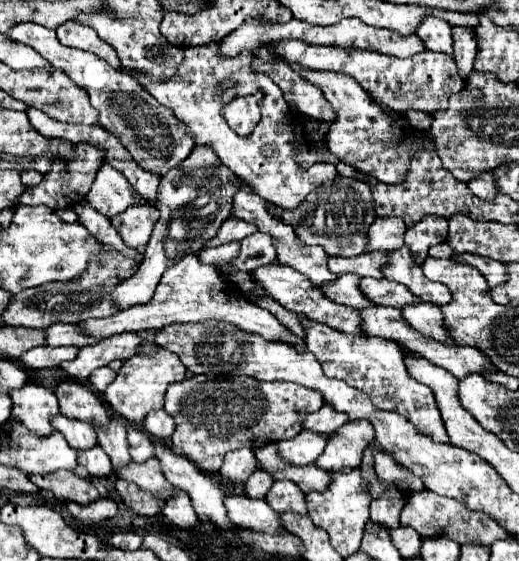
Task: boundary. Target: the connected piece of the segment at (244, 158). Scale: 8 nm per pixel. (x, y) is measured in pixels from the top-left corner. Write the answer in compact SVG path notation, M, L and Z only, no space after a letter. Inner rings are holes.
M217 43L203 45L203 47L187 47L185 57L171 79L157 81L147 73L125 69L133 75L143 89L147 89L161 105L169 107L179 121L185 121L189 133L195 137L197 145L211 145L225 167L229 167L245 185L249 185L257 195L265 201L281 207L281 209L297 209L303 199L319 187L323 181L335 179L337 169L331 163L315 163L309 169L303 169L295 161L295 143L287 141L287 123L291 123L291 111L283 99L281 89L265 75L255 73L247 65L247 53L227 61L221 59L217 53ZM223 77L235 77L239 85L225 93L219 93L215 85L223 81ZM259 95L259 109L261 121L253 129L251 135L241 137L237 135L221 115L221 109L231 103L235 97Z

